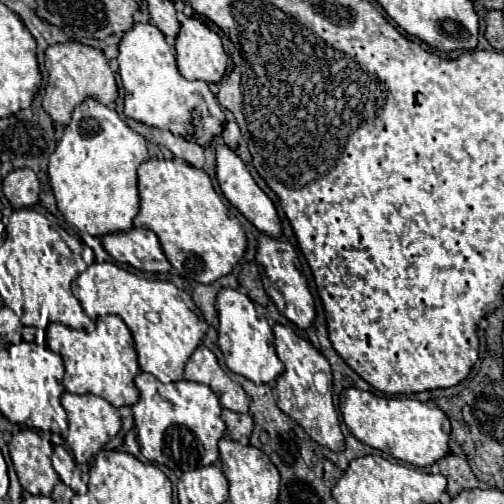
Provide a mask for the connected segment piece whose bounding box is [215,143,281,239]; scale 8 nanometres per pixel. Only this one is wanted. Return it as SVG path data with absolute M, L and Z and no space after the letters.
M217 145L217 179L219 179L219 187L223 191L223 195L227 197L227 201L247 219L251 221L263 235L281 237L281 221L277 215L277 209L273 205L273 201L265 195L265 191L255 183L255 179L251 177L249 169L245 167L245 163L239 159L239 155L235 151L231 151L227 145Z

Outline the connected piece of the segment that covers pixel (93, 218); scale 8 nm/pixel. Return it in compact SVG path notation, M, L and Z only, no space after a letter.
M95 99L77 105L55 153L49 157L51 187L67 223L93 237L133 229L133 219L139 213L137 169L147 159L147 141L131 131L115 111Z

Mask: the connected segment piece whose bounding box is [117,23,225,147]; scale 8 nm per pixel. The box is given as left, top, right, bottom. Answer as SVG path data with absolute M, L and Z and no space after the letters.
M151 23L133 25L133 29L127 31L123 35L123 39L121 39L117 63L119 63L121 83L123 83L123 89L125 89L125 115L127 117L131 117L135 121L141 121L141 123L145 123L149 127L171 131L173 135L179 135L179 137L183 137L187 141L193 141L193 143L197 143L201 147L213 143L221 135L223 125L225 125L223 107L217 103L215 95L209 91L205 81L187 81L179 73L177 63L175 63L173 47L167 45L163 33L155 25L151 25Z

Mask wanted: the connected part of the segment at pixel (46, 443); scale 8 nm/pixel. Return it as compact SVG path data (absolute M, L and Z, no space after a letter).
M21 429L9 443L9 455L15 473L31 495L51 495L59 475L51 463L53 445L49 433Z

